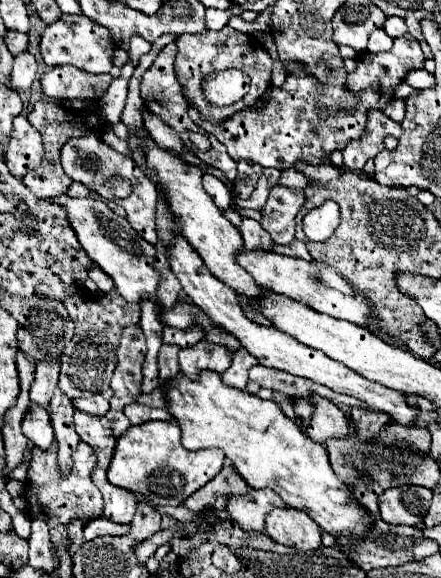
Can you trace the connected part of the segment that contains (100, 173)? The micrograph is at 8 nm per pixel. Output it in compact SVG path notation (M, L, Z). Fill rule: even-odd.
M87 134L83 138L71 138L71 142L63 146L61 164L65 174L71 180L85 184L89 190L93 190L101 198L113 200L115 204L123 206L127 210L127 220L131 228L135 228L143 240L147 240L149 244L157 242L157 234L155 234L157 184L143 178L143 174L139 174L139 168L135 166L135 162L131 162L129 156L123 156L117 150L109 148L95 134Z

